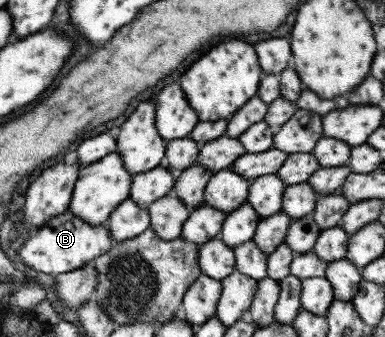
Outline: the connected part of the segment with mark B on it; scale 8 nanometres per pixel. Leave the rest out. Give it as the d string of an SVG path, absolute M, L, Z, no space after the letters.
M67 210L35 229L34 236L20 245L18 253L28 269L49 275L59 275L83 268L85 264L107 252L112 245L113 240L106 225L91 226Z

